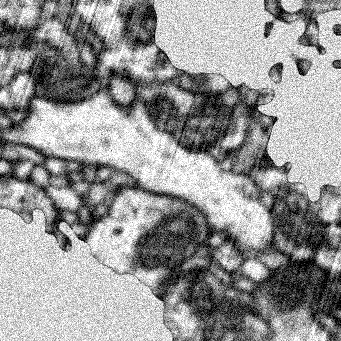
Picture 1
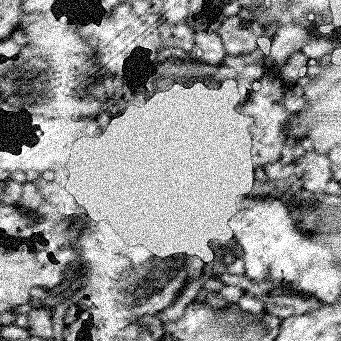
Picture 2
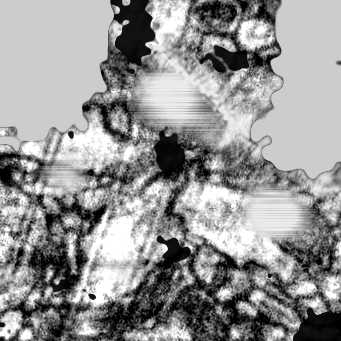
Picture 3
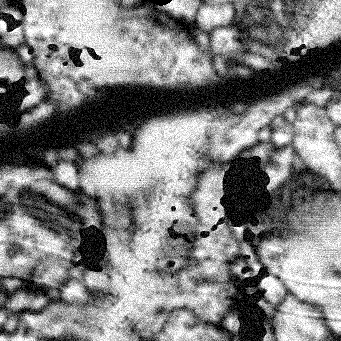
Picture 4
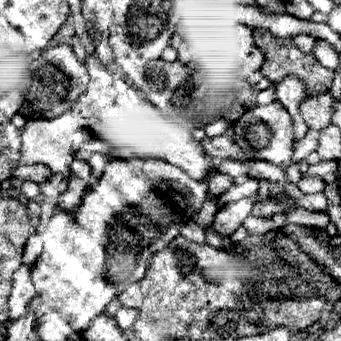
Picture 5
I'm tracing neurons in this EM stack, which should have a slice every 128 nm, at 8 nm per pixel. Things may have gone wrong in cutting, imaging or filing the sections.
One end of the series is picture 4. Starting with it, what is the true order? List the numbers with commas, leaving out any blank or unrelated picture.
4, 2, 3, 1, 5

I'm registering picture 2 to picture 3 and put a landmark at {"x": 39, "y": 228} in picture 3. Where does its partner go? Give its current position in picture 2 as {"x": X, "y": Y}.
{"x": 48, "y": 228}

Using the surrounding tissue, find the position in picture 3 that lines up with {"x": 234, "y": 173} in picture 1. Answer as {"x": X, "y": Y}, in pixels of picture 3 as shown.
{"x": 228, "y": 176}

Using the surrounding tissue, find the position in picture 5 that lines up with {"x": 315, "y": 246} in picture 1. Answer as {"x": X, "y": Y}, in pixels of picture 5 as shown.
{"x": 303, "y": 222}

